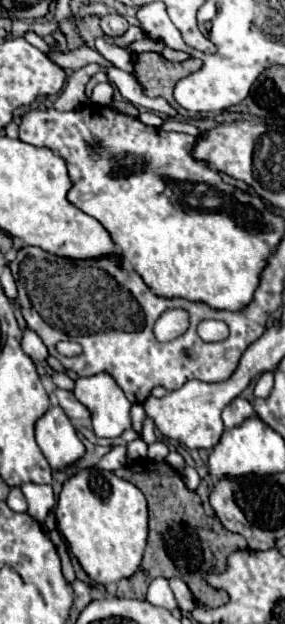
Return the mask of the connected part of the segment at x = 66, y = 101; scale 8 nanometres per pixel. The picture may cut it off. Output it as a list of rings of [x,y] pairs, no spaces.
[[[90,64],[90,66],[82,68],[82,70],[78,70],[78,72],[70,78],[70,82],[65,83],[64,90],[60,92],[58,100],[54,102],[54,108],[56,108],[56,110],[76,110],[76,108],[80,108],[80,106],[88,106],[90,100],[88,100],[86,94],[84,94],[84,84],[86,84],[86,80],[88,80],[92,74],[96,74],[100,72],[100,70],[105,71],[105,69],[98,64]]]

